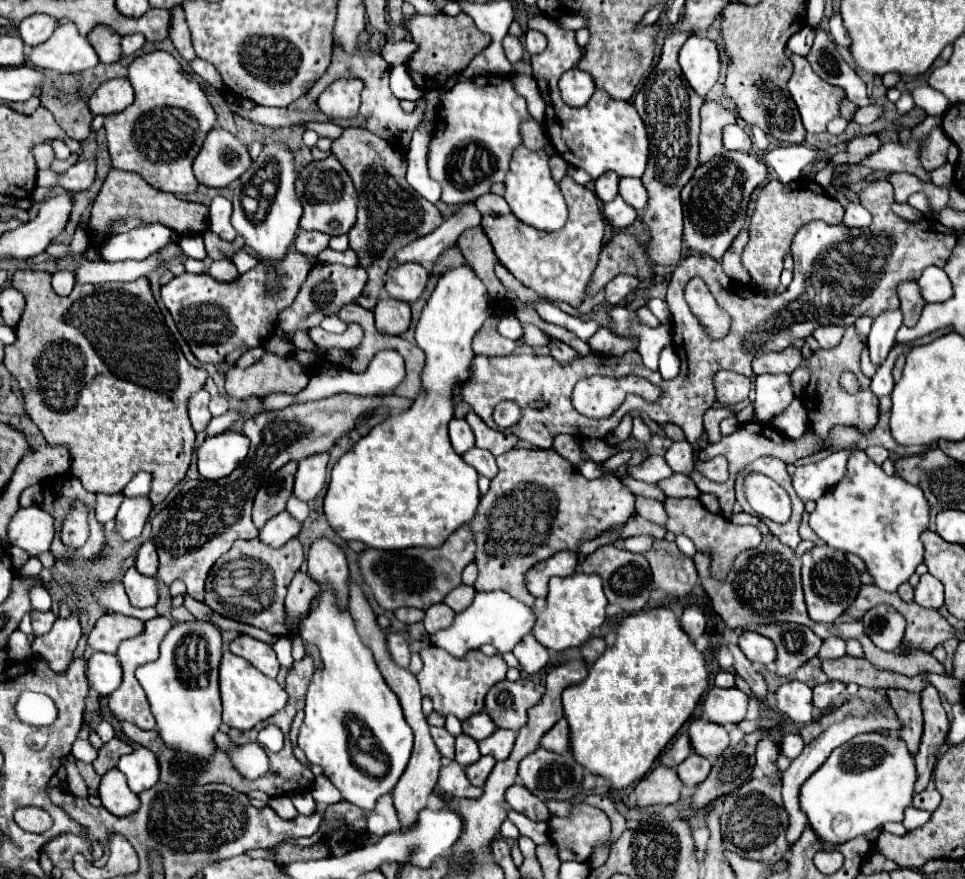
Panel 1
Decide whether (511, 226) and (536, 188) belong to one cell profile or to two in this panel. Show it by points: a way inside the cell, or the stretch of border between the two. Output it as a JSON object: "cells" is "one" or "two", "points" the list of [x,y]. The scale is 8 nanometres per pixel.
{"cells":"two","points":[[511,212],[520,221],[532,225],[536,229],[549,232],[559,231],[564,227],[568,218],[568,208],[566,207],[560,185]]}

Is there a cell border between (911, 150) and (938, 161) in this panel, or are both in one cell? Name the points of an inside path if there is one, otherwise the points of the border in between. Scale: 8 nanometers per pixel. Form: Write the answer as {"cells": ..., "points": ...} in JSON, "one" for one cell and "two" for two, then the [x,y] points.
{"cells":"two","points":[[931,172],[926,171],[922,167],[921,154],[923,146],[926,145],[927,140],[930,138],[930,133],[934,129],[941,127]]}

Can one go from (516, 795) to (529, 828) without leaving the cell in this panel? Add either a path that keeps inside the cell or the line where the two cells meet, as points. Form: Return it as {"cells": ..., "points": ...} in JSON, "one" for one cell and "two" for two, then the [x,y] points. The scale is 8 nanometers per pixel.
{"cells":"two","points":[[509,808],[512,808],[514,811],[517,811],[522,815],[525,815],[526,817],[528,817],[528,819],[531,819],[532,821],[547,822]]}

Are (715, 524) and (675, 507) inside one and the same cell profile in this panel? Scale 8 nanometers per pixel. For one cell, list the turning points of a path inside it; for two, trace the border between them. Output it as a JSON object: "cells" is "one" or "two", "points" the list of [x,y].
{"cells":"one","points":[[709,528]]}

